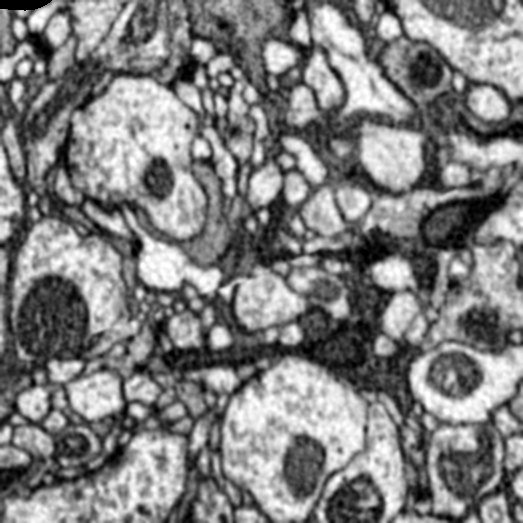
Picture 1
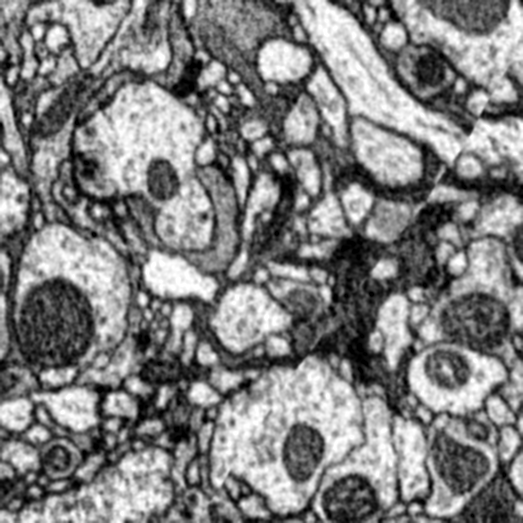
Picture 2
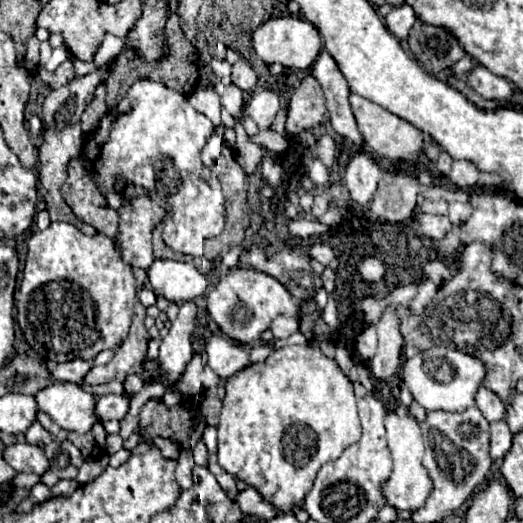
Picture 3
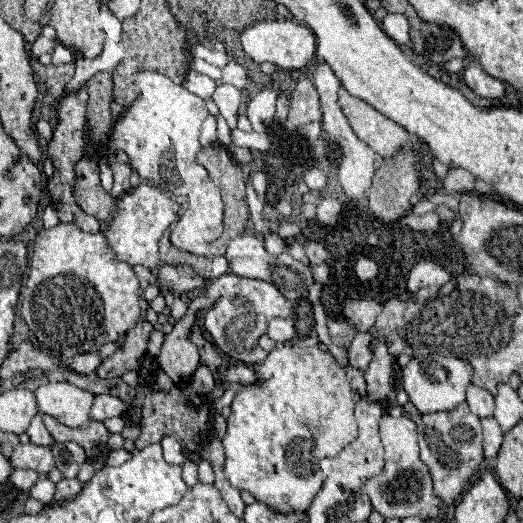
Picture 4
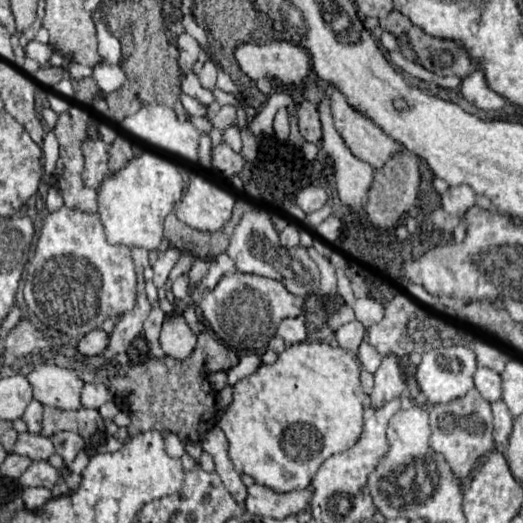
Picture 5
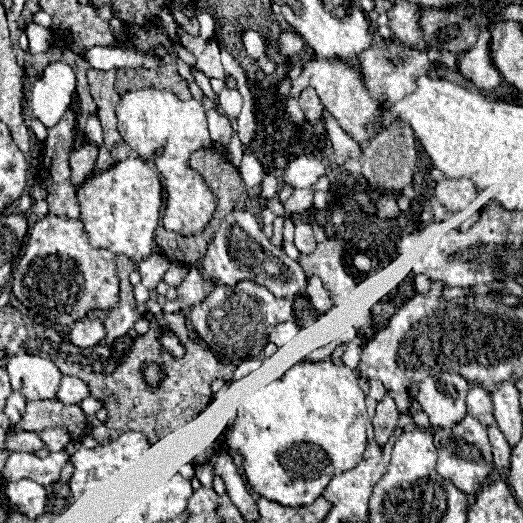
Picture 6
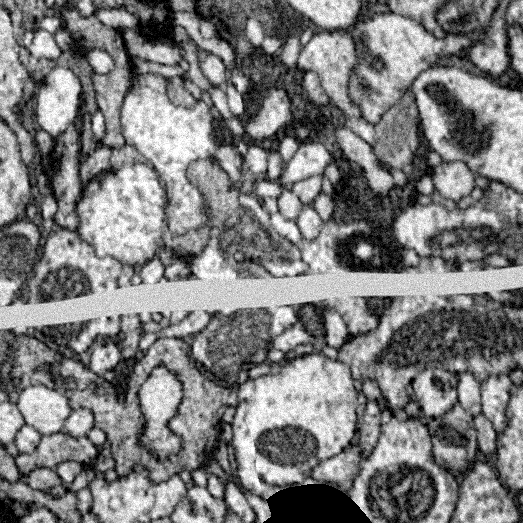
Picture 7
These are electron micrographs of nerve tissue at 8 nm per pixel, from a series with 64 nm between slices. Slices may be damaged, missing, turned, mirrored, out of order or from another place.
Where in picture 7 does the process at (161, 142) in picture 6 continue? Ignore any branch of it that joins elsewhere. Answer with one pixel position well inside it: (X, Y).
(172, 137)

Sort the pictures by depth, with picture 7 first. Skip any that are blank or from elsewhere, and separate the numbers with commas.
7, 6, 5, 4, 3, 2, 1

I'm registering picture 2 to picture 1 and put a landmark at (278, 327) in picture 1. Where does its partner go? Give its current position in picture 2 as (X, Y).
(265, 339)

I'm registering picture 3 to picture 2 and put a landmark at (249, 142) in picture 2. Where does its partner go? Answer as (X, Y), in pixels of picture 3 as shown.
(254, 123)

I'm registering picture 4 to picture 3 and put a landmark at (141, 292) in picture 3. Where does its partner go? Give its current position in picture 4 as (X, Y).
(145, 289)

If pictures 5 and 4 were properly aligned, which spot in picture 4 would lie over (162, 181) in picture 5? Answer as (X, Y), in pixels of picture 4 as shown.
(157, 206)

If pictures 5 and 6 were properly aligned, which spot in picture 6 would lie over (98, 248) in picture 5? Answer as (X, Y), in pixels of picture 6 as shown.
(84, 251)

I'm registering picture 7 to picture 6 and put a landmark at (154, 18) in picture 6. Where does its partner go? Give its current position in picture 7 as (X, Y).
(159, 25)

